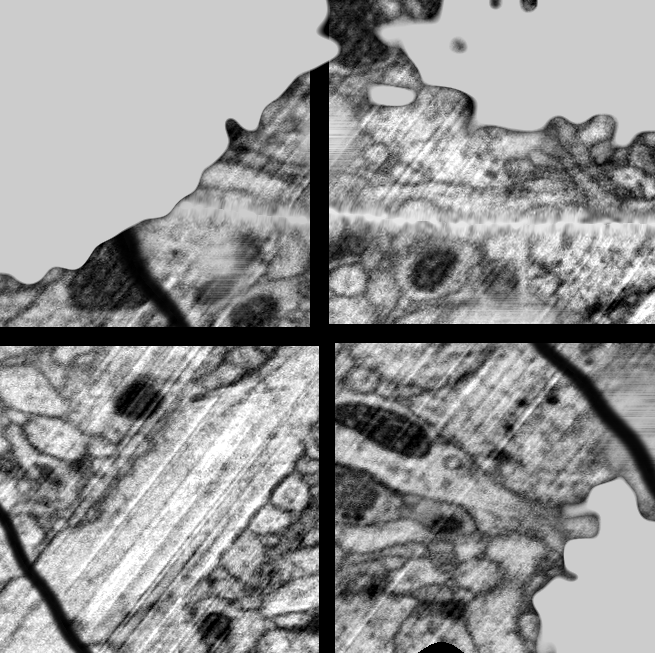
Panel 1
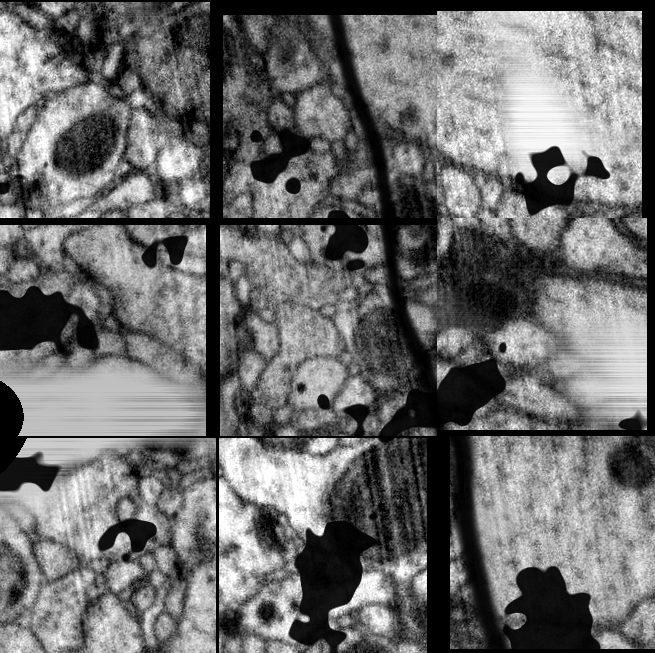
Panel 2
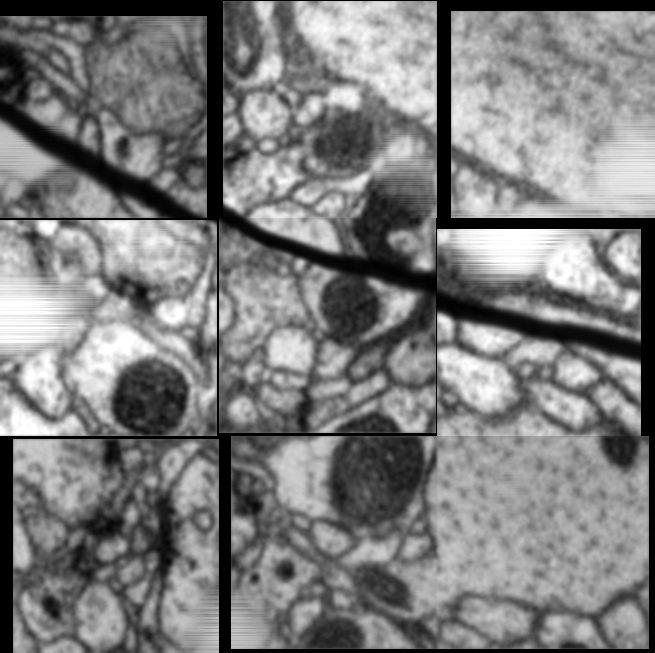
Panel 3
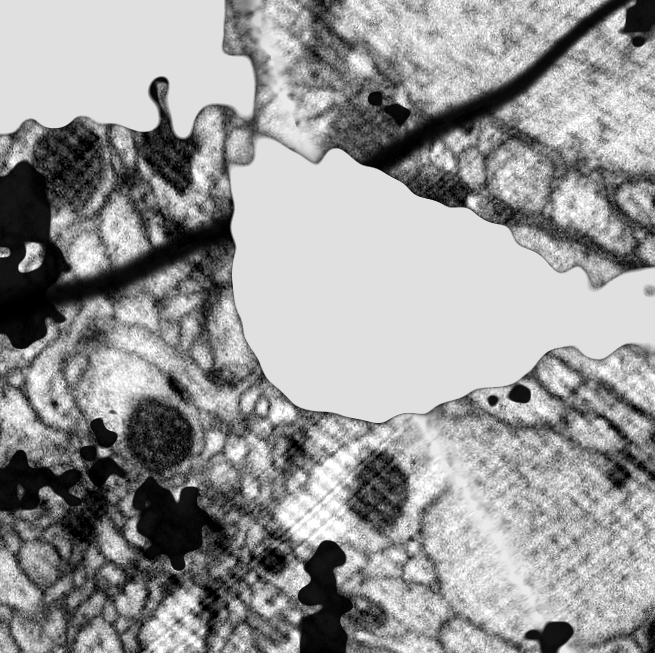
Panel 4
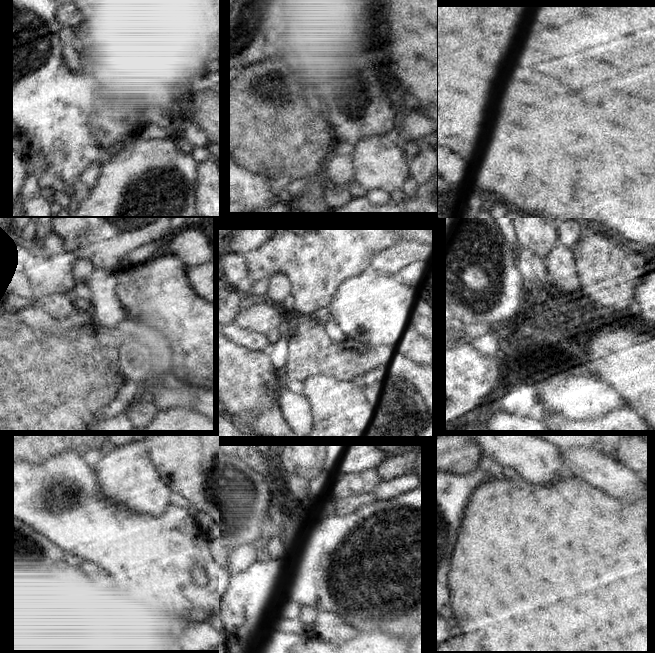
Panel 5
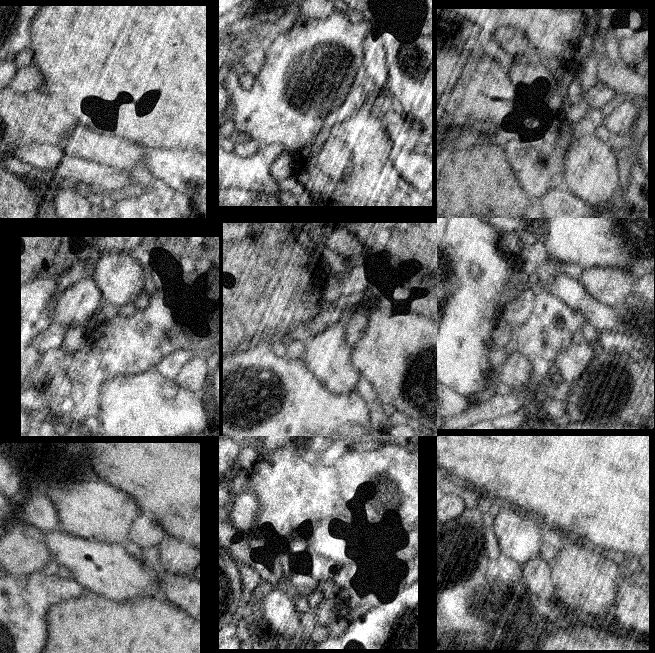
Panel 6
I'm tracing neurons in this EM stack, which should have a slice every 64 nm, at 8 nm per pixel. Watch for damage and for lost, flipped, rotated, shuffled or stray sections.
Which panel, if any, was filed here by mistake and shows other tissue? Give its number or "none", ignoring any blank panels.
1

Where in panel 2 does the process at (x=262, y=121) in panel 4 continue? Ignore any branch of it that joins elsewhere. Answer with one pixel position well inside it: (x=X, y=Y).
(x=317, y=114)

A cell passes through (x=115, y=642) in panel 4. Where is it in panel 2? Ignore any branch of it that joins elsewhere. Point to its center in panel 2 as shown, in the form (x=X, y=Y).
(x=110, y=633)

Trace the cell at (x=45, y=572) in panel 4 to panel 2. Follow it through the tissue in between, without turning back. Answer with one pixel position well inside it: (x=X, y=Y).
(x=56, y=561)

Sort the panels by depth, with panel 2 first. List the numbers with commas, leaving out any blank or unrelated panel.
2, 5, 3, 6, 4

